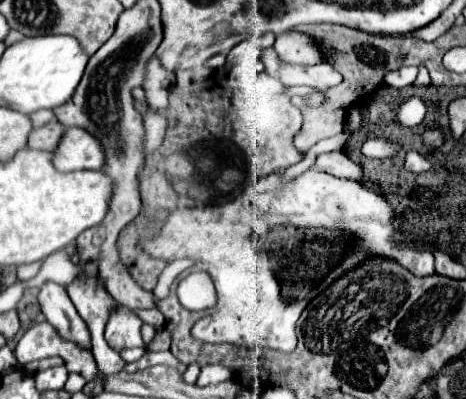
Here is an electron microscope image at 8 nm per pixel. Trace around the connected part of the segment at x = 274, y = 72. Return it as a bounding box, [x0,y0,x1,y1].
[261,48,342,90]

